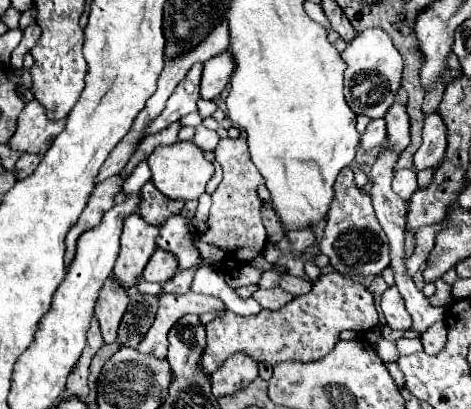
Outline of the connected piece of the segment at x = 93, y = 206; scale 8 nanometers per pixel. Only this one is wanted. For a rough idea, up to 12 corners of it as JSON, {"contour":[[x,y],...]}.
{"contour":[[118,175],[98,183],[76,225],[66,235],[66,269],[76,241],[96,227],[122,187]]}

